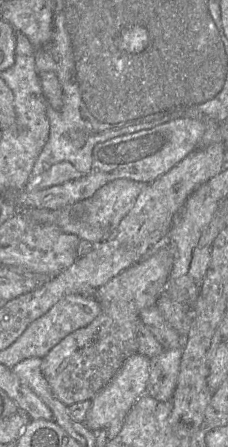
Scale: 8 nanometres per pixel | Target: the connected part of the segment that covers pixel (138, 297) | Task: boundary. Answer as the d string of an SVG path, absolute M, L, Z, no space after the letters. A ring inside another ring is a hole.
M168 246L152 248L141 261L113 277L96 290L95 298L101 305L101 313L89 325L63 338L42 358L41 372L53 395L60 402L70 406L81 401L92 400L112 379L125 360L137 352L140 312L144 308L155 305L157 299L166 292L173 261L173 249Z

